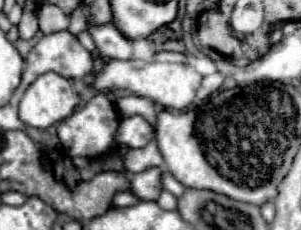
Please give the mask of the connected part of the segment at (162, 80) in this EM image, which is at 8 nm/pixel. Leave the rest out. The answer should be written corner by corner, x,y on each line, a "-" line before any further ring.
160,51
154,57
142,61
118,61
118,59
102,59
104,67
94,75
94,89
104,93
104,91
114,91
114,89
130,89
136,95
152,99
160,107
168,109
178,109
184,111
192,105
196,97
196,89
200,87
202,75
190,65
188,57
184,53
170,53
170,51

